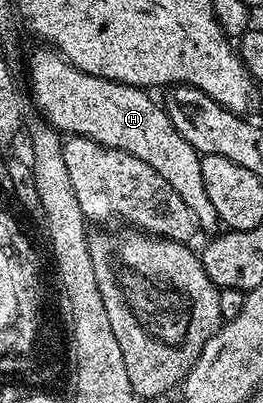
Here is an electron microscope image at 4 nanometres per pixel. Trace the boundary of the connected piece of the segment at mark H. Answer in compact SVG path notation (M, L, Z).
M40 49L29 58L29 82L33 85L36 113L62 135L90 138L151 164L151 168L183 196L183 204L191 208L191 216L195 216L198 227L202 231L216 231L219 219L215 204L211 204L207 187L203 185L202 155L175 132L164 105L158 99L156 102L148 89L91 76L70 66L56 50Z

